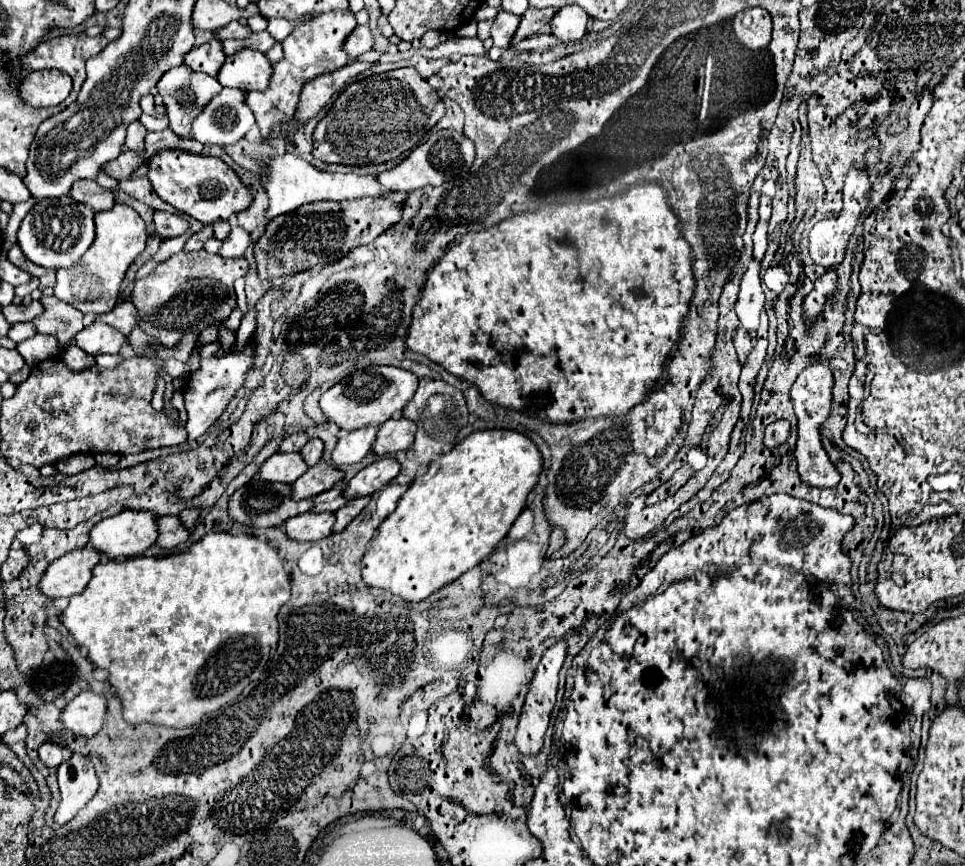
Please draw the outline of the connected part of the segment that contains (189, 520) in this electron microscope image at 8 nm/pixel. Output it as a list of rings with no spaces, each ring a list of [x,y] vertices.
[[[183,509],[181,513],[179,513],[179,517],[181,517],[181,523],[183,523],[183,527],[185,529],[193,529],[195,527],[195,523],[197,523],[197,519],[199,519],[199,511],[197,509]]]

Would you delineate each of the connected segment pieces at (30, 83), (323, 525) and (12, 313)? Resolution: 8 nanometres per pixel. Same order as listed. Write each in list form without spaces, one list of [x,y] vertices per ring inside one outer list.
[[[54,69],[35,71],[21,83],[21,97],[33,107],[55,107],[67,99],[71,90],[71,77]]]
[[[301,513],[295,517],[289,517],[285,521],[285,533],[293,541],[319,541],[331,535],[333,527],[333,513]]]
[[[31,301],[29,304],[11,304],[3,307],[3,315],[9,323],[31,322],[35,317],[39,317],[43,311],[39,301]]]

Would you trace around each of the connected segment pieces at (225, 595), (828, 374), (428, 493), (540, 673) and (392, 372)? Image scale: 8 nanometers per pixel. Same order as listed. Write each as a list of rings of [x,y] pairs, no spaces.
[[[207,533],[197,543],[193,543],[189,551],[183,551],[183,553],[175,553],[167,557],[131,557],[125,561],[97,563],[93,567],[93,577],[87,589],[81,595],[73,595],[69,599],[69,605],[61,613],[61,623],[73,635],[75,643],[87,649],[87,659],[93,663],[93,667],[105,669],[109,673],[107,681],[111,683],[117,697],[121,699],[123,717],[129,725],[153,723],[153,725],[183,729],[183,727],[191,727],[199,723],[207,713],[217,711],[225,703],[235,701],[249,683],[261,677],[261,673],[267,667],[269,657],[277,649],[277,613],[281,605],[289,601],[289,597],[291,597],[289,573],[283,567],[283,559],[277,555],[275,549],[267,545],[267,541],[261,541],[253,535]]]
[[[817,363],[807,366],[791,389],[791,401],[795,407],[795,415],[799,419],[799,439],[797,439],[795,457],[799,463],[801,481],[811,487],[835,487],[841,479],[837,467],[825,455],[825,449],[819,439],[820,426],[831,412],[833,382],[833,373],[829,367]]]
[[[487,429],[475,431],[449,453],[429,463],[423,475],[417,475],[397,503],[397,509],[381,521],[377,535],[365,557],[361,559],[363,583],[371,589],[379,587],[409,603],[419,603],[443,585],[455,581],[465,571],[477,567],[493,547],[505,539],[517,515],[525,509],[529,491],[541,473],[541,453],[531,439],[517,431]]]
[[[557,641],[553,647],[549,647],[531,679],[531,687],[523,705],[523,713],[519,717],[519,727],[515,735],[515,745],[525,755],[535,755],[543,747],[543,737],[549,727],[549,715],[555,705],[555,693],[557,693],[557,681],[559,681],[559,669],[563,667],[563,661],[567,657],[567,645],[563,641]]]
[[[365,367],[349,377],[341,379],[337,385],[327,389],[321,399],[319,407],[327,415],[329,421],[337,423],[345,431],[355,431],[367,425],[381,425],[393,413],[401,411],[417,391],[417,375],[399,367]]]

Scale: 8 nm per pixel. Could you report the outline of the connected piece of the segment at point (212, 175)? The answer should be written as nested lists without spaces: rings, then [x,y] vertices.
[[[161,151],[149,159],[149,167],[147,177],[155,193],[177,211],[187,213],[205,225],[227,221],[233,213],[245,211],[253,201],[249,187],[245,187],[237,173],[217,157],[193,155],[185,151]]]

